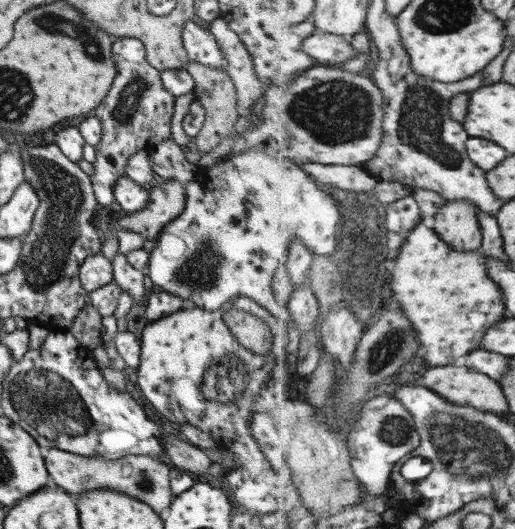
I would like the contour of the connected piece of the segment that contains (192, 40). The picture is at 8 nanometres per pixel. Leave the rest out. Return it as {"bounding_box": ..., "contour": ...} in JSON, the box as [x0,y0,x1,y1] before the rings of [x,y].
{"bounding_box":[181,20,226,69],"contour":[[[189,20],[183,25],[181,42],[190,61],[216,67],[216,69],[225,69],[226,60],[220,54],[218,44],[208,29]]]}

